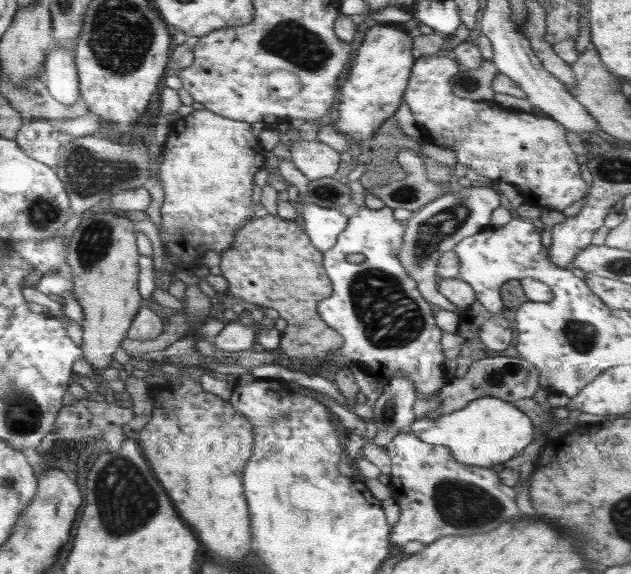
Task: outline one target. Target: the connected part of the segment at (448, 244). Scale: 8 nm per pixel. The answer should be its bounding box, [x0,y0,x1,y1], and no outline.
[397,184,505,313]

